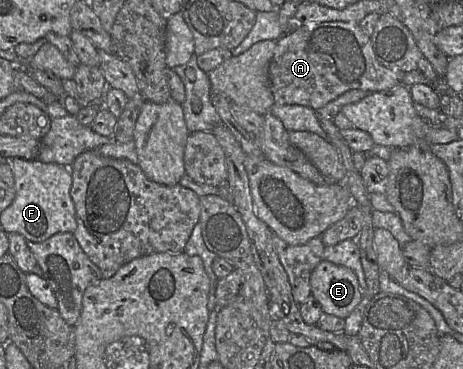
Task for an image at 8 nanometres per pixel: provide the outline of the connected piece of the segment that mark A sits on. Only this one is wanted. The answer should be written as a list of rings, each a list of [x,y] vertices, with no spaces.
[[[343,21],[311,22],[286,33],[277,40],[269,65],[275,105],[301,105],[315,111],[350,90],[372,93],[404,85],[404,74],[377,60],[370,36],[362,31],[359,23]]]

